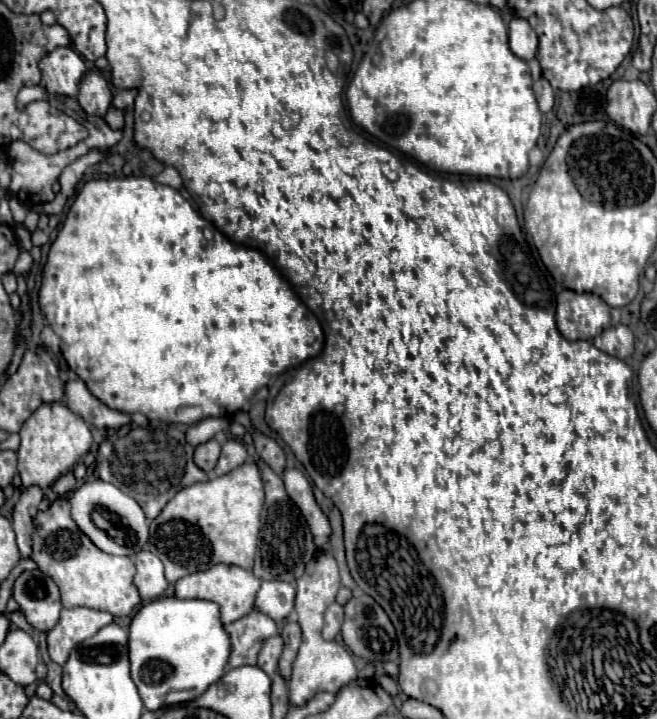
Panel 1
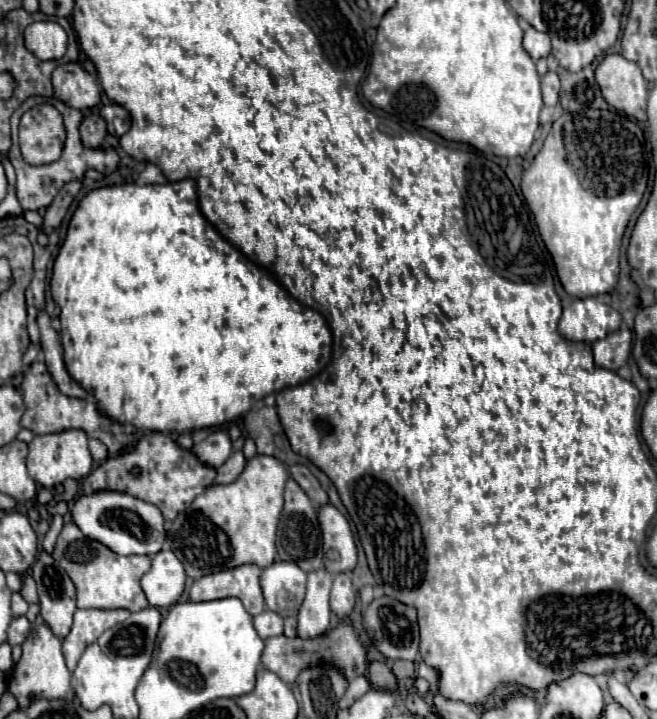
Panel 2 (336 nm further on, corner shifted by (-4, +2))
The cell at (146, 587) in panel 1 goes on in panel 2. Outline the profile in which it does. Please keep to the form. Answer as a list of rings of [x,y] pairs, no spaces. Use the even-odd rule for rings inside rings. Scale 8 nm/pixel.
[[[161,550],[151,558],[151,570],[141,578],[141,588],[149,600],[149,606],[169,608],[179,600],[185,588],[183,564],[171,554]]]

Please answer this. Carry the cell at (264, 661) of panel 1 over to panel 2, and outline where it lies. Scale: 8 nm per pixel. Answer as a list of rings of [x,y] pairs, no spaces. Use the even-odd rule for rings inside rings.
[[[339,624],[337,628],[333,628],[331,632],[315,638],[315,640],[303,640],[303,638],[285,638],[285,636],[275,636],[275,638],[267,638],[265,640],[265,650],[261,654],[261,664],[275,672],[285,684],[293,684],[297,674],[301,672],[301,668],[305,668],[307,664],[321,664],[325,660],[325,664],[335,664],[343,670],[343,674],[347,676],[347,680],[357,678],[359,674],[367,672],[367,656],[365,656],[365,646],[361,644],[357,632],[353,626],[347,624]]]

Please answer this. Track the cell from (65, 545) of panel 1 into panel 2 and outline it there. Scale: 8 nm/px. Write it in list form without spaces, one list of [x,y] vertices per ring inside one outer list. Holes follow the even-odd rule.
[[[67,522],[57,538],[53,558],[63,570],[67,570],[77,588],[77,608],[123,608],[139,612],[149,606],[139,586],[141,576],[151,568],[147,556],[119,556],[105,544],[87,538],[75,522]]]

